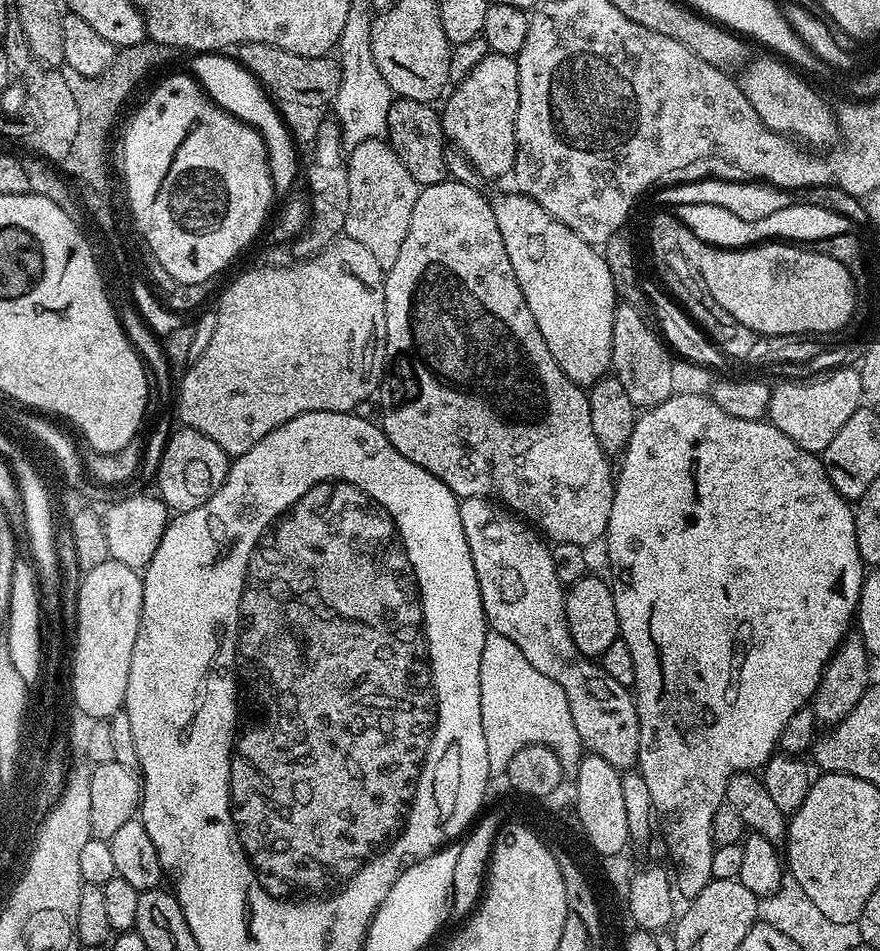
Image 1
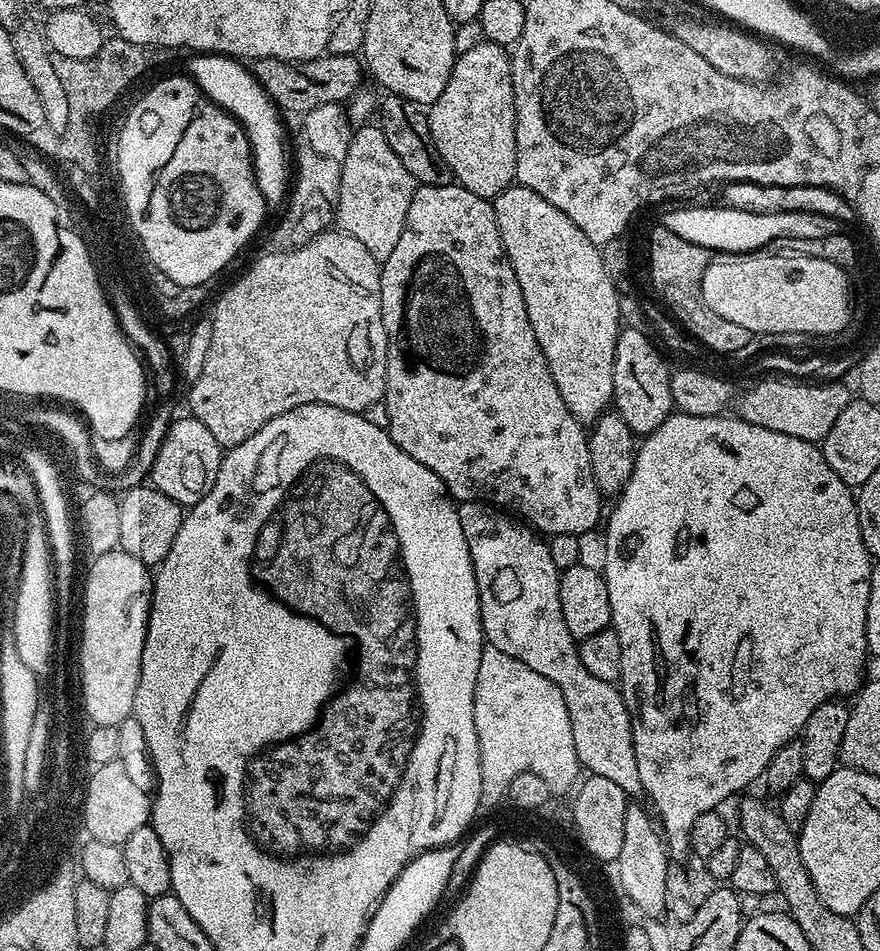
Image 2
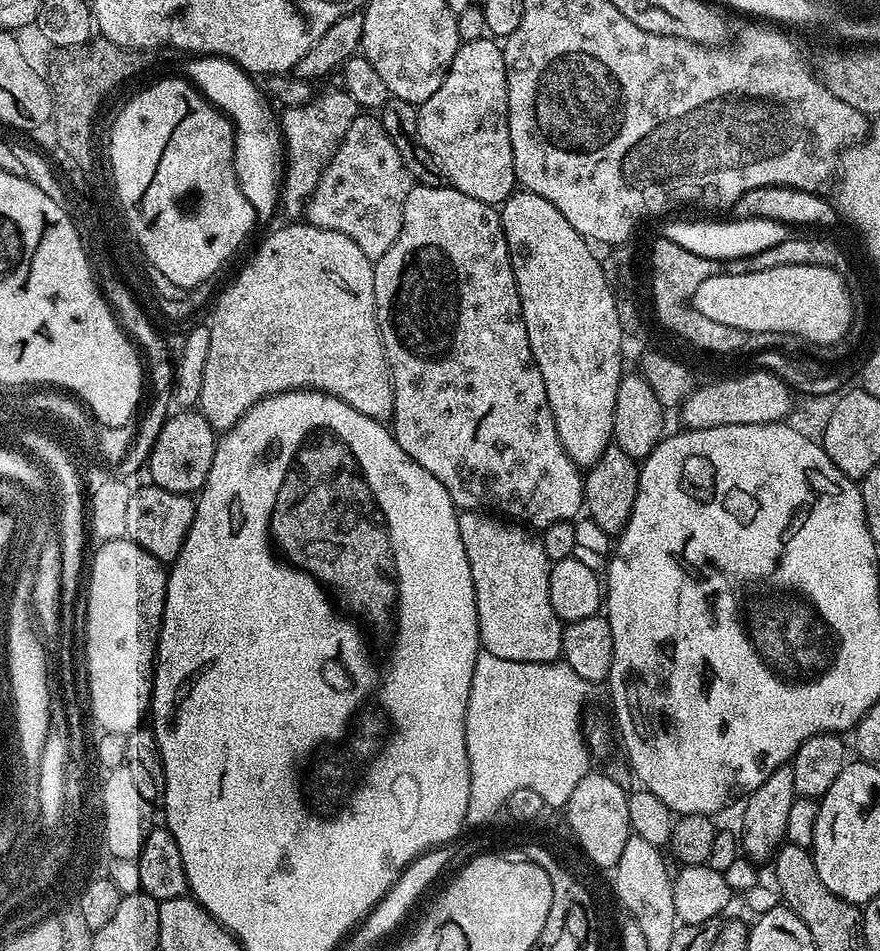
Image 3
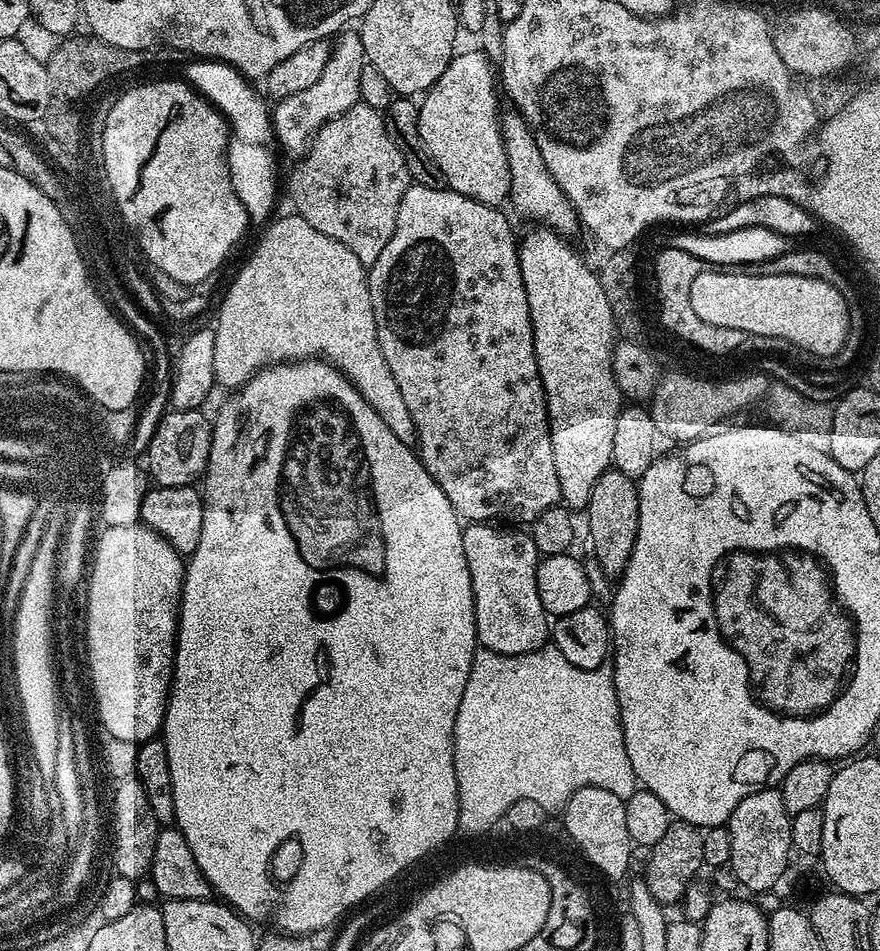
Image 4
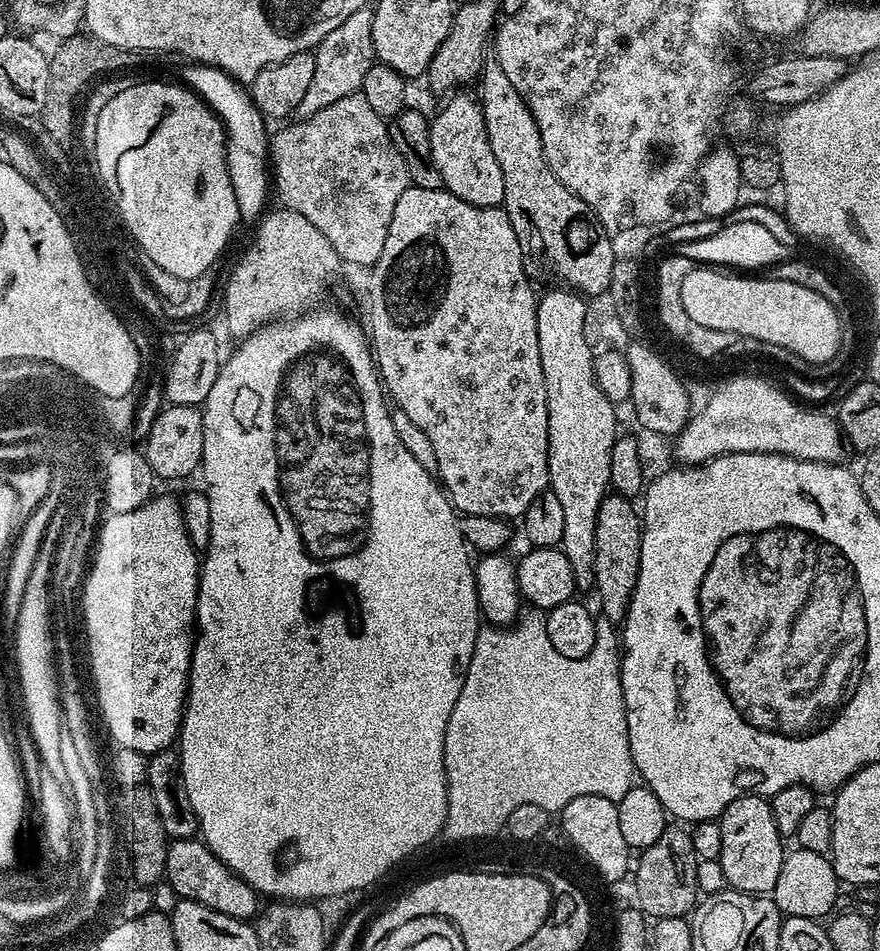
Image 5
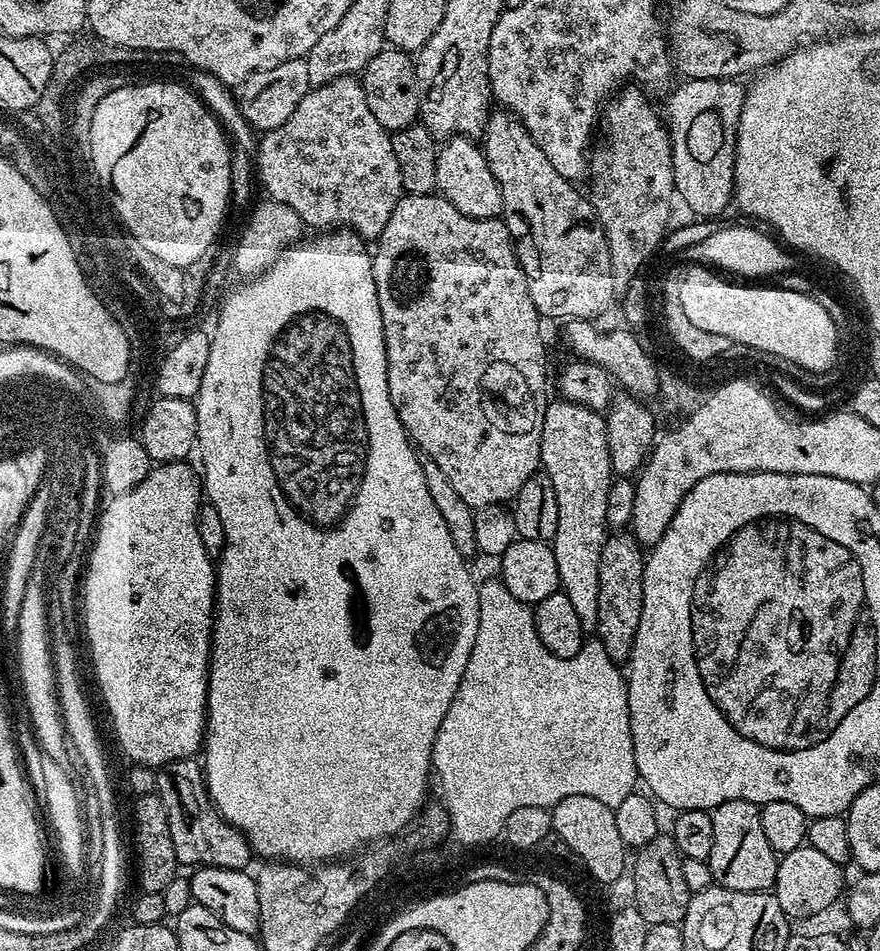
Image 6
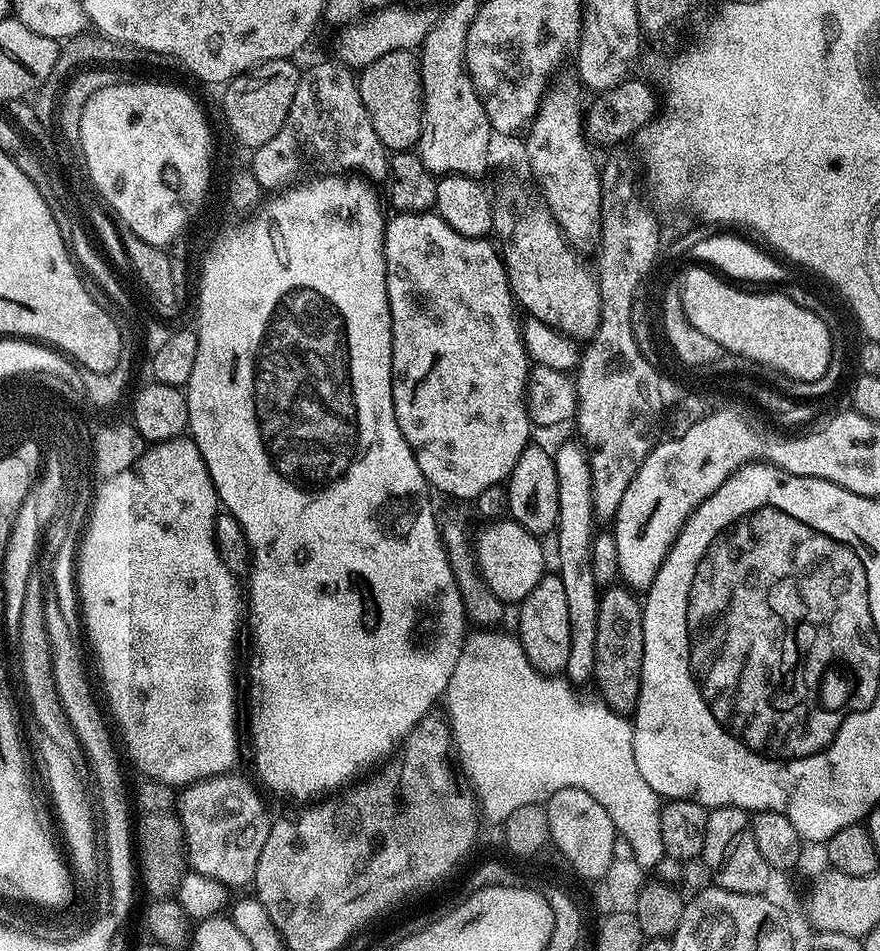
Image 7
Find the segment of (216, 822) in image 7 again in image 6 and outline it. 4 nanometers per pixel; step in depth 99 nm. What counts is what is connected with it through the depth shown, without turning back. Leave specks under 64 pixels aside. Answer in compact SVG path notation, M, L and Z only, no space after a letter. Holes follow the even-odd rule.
M195 759L175 760L166 770L156 772L156 792L166 806L166 818L170 822L170 838L174 841L177 865L192 864L201 868L249 867L250 849L248 839L232 824L210 810L210 801L204 786L203 767Z

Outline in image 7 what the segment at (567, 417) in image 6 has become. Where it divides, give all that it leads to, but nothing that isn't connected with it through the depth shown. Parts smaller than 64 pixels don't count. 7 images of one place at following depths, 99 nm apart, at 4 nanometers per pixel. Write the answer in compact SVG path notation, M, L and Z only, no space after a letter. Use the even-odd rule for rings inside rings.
M573 440L566 441L554 452L558 470L558 506L560 507L554 539L556 539L556 560L560 563L558 574L562 578L562 587L566 590L566 606L570 613L570 658L566 662L564 672L573 685L581 686L580 684L586 683L587 680L589 683L593 679L596 670L594 642L602 592L594 582L592 569L594 513L589 455L583 443Z

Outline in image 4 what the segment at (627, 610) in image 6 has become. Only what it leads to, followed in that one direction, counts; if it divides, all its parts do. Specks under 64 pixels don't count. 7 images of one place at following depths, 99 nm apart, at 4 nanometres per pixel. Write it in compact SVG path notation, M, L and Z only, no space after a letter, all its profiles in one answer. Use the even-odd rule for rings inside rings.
M609 468L594 482L594 494L590 494L590 502L586 509L588 515L588 536L592 539L592 552L596 555L596 564L612 578L619 578L625 566L630 562L630 554L634 550L634 542L638 538L638 518L640 517L640 489L633 477L622 474L616 468Z

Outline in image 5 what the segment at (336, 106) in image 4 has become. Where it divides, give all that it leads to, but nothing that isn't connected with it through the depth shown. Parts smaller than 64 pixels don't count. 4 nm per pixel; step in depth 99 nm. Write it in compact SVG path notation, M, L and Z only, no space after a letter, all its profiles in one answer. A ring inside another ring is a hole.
M372 8L354 10L342 26L330 30L326 38L316 45L314 49L314 78L306 90L302 102L298 102L295 115L303 118L310 114L316 114L322 110L322 106L330 106L338 102L338 98L346 98L346 94L354 94L364 87L366 70L370 70L377 63L374 42L372 41Z

